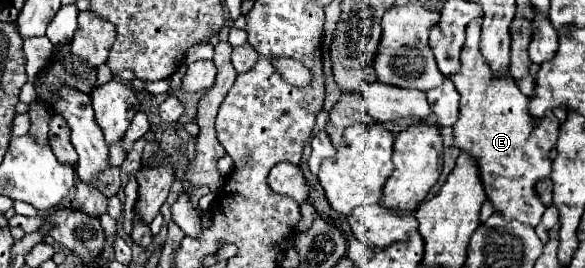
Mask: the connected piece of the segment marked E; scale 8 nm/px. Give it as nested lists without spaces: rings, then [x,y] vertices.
[[[483,18],[469,22],[467,40],[461,50],[461,68],[449,76],[461,94],[459,120],[453,126],[455,146],[477,158],[487,198],[493,202],[495,210],[499,210],[507,220],[517,218],[519,222],[537,226],[545,206],[535,190],[535,184],[547,178],[553,170],[549,150],[557,142],[559,120],[551,110],[543,118],[531,118],[531,98],[519,90],[515,80],[509,74],[493,76],[493,70],[479,48],[481,22]]]

